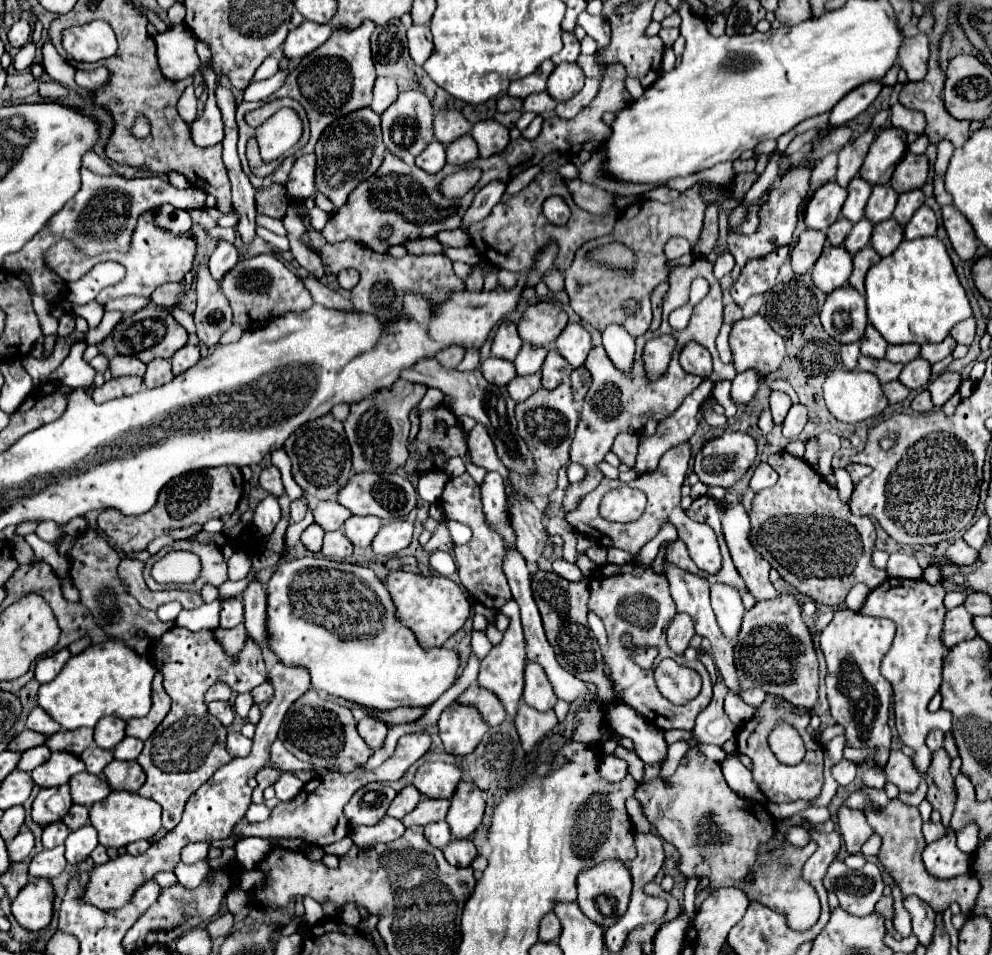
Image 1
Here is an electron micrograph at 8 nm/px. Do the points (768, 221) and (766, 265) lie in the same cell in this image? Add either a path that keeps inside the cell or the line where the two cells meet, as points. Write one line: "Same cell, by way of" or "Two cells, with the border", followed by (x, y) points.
Two cells, with the border (727, 296), (731, 286), (739, 277), (743, 266), (750, 259), (766, 256), (769, 252), (775, 251), (775, 248), (789, 245)

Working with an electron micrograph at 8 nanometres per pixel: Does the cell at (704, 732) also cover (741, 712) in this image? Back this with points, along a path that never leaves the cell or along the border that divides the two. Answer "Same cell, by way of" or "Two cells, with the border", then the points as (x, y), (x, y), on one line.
Two cells, with the border (730, 691), (724, 699), (724, 711), (731, 719), (731, 722), (739, 728)

